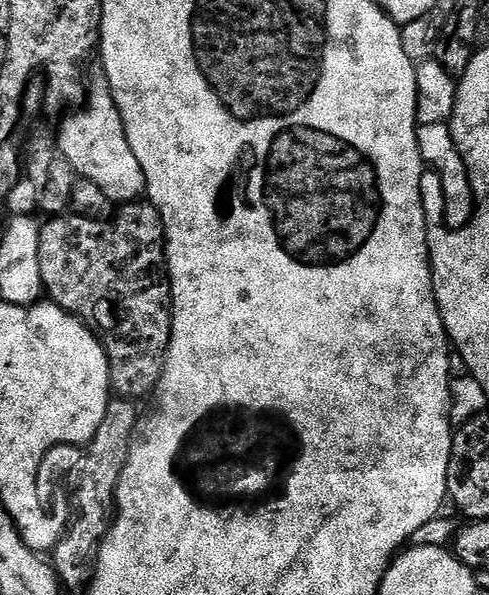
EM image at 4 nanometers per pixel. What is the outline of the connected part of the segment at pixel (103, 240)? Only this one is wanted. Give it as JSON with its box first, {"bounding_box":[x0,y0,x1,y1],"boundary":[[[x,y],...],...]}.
{"bounding_box":[38,201,170,397],"boundary":[[[135,201],[123,203],[111,219],[107,217],[89,217],[63,213],[47,218],[38,228],[40,233],[40,277],[45,294],[49,302],[55,303],[60,309],[64,309],[70,315],[81,319],[87,327],[93,329],[100,336],[102,348],[106,351],[108,365],[110,366],[110,381],[113,390],[122,397],[135,397],[134,395],[146,395],[158,386],[158,378],[166,364],[166,351],[170,347],[170,280],[166,274],[166,235],[162,232],[162,221],[158,217],[158,211],[148,201]]]}

